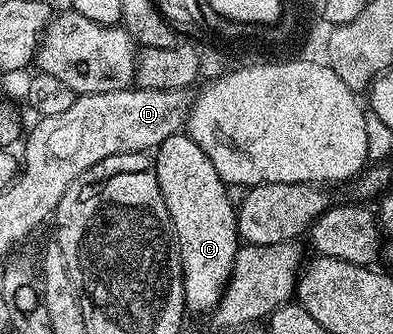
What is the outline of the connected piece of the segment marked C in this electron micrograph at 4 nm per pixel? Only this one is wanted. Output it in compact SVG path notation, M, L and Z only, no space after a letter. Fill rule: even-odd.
M185 134L170 136L153 153L156 178L160 182L160 190L164 194L164 202L168 206L169 221L178 246L178 257L182 263L182 285L184 286L184 298L186 307L191 313L213 313L222 299L222 292L230 280L234 269L234 259L240 247L238 235L238 214L236 204L229 200L226 193L227 183L216 174L216 166L204 154L196 142Z

